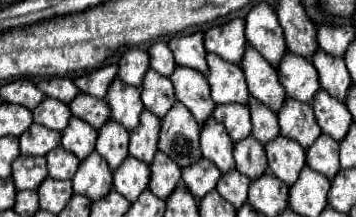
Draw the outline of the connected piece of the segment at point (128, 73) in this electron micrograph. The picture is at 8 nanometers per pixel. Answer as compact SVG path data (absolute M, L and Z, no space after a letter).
M129 49L119 61L119 79L127 85L141 87L143 77L149 69L149 53L139 49Z

